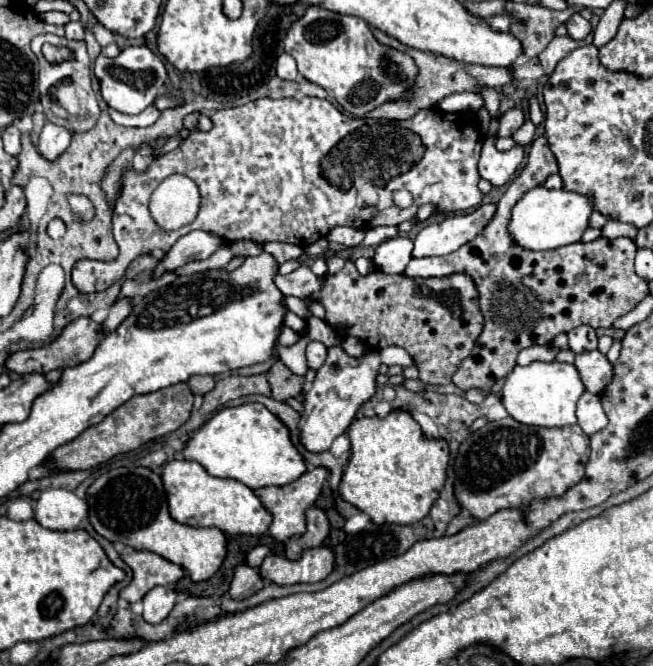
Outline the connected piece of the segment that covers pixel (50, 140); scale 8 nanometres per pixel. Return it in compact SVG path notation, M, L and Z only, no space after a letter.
M45 122L41 134L39 134L39 152L47 158L47 160L55 160L59 158L67 146L71 142L71 132L63 126L57 126L53 122Z

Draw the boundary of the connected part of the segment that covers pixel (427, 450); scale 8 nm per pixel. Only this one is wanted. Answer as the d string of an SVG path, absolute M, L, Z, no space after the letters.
M391 410L385 418L379 416L361 416L349 426L351 438L351 458L343 472L339 494L349 504L357 506L361 512L369 514L375 524L413 524L429 514L433 502L439 496L439 490L447 478L449 464L449 444L443 438L427 438L419 422L403 410Z

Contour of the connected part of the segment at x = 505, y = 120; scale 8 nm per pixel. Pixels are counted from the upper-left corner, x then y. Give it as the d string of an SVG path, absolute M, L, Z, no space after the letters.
M515 106L515 108L507 110L501 116L501 120L499 120L499 132L497 132L497 136L513 136L523 122L525 122L525 114L523 114L521 108Z

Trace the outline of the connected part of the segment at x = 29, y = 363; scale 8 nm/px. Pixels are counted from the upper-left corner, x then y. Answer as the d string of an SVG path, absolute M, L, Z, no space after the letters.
M83 316L83 318L73 320L73 322L63 330L63 334L61 334L55 342L51 342L51 344L47 344L47 346L43 346L43 348L25 350L25 352L17 352L17 354L9 356L7 368L13 370L13 372L17 372L17 374L31 374L31 372L47 374L47 372L57 370L57 368L73 368L73 366L77 366L77 364L87 362L87 360L93 356L95 348L97 348L99 342L103 340L103 336L105 336L103 324L99 324L99 322L95 322L95 320L87 318L87 316Z

